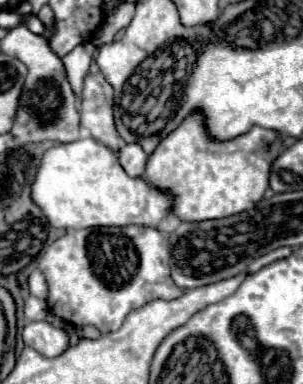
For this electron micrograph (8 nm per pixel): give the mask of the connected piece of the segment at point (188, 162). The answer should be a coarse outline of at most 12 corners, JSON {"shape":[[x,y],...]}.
{"shape":[[195,114],[161,140],[143,178],[183,222],[263,198],[277,132],[207,138]]}

